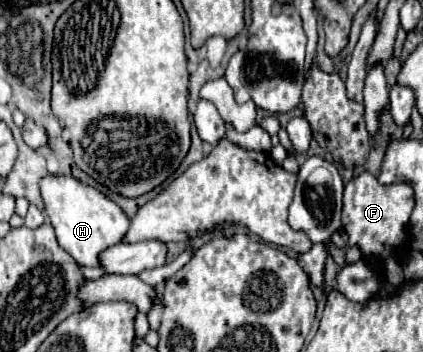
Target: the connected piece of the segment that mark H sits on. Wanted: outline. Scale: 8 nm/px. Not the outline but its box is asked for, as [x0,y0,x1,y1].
[41,177,129,267]

